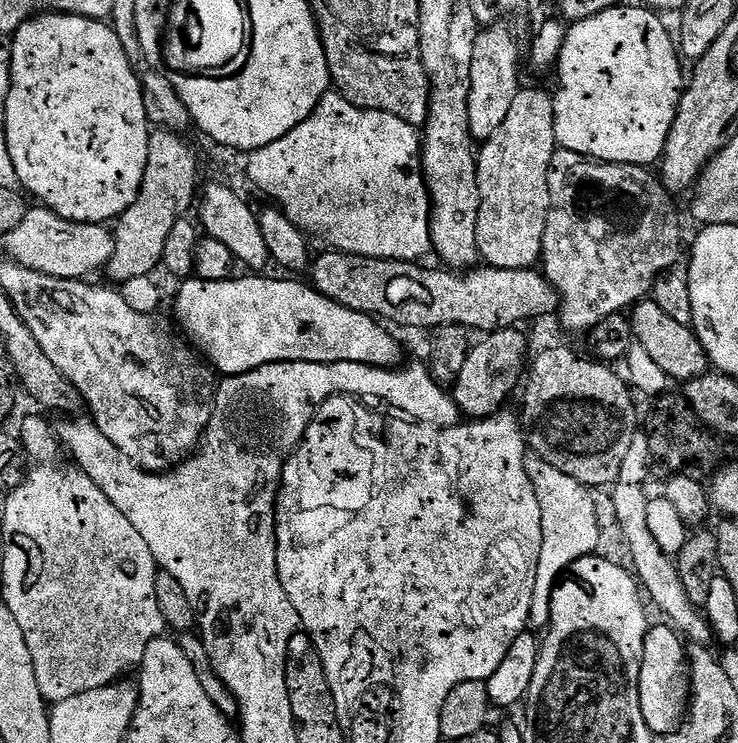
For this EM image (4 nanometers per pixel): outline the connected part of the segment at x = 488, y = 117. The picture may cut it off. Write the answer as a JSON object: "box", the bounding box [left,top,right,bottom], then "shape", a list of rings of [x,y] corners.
{"box":[470,26,522,142],"shape":[[[488,26],[477,35],[476,45],[474,46],[474,62],[470,62],[470,130],[472,131],[473,141],[483,142],[491,140],[494,134],[498,134],[502,122],[506,122],[506,114],[510,114],[510,105],[514,103],[514,98],[520,93],[522,81],[520,81],[520,48],[516,45],[516,40],[504,29],[504,26]]]}

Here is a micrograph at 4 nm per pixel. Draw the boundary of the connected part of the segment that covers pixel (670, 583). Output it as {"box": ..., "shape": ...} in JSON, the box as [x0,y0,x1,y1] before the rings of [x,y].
{"box":[611,434,714,644],"shape":[[[644,434],[633,436],[631,441],[630,450],[620,467],[620,477],[616,480],[611,492],[613,491],[612,512],[616,515],[617,522],[620,523],[620,532],[624,535],[625,542],[628,543],[634,575],[642,585],[647,599],[649,601],[652,599],[668,615],[667,623],[676,632],[686,637],[691,643],[708,644],[714,636],[708,617],[701,609],[694,606],[694,602],[690,602],[680,581],[675,559],[667,556],[658,546],[658,542],[654,542],[654,534],[650,534],[650,525],[646,520],[650,496],[649,493],[644,493],[643,484],[648,480],[648,463],[651,465],[654,460],[652,445],[648,443],[647,435]]]}

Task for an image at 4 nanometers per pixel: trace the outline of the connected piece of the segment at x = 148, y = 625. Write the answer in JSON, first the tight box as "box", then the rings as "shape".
{"box":[2,464,166,705],"shape":[[[40,464],[25,475],[24,480],[12,492],[7,493],[4,504],[4,592],[2,598],[10,606],[18,626],[22,626],[22,635],[26,637],[26,646],[30,646],[30,658],[34,658],[34,674],[38,677],[38,690],[49,705],[74,698],[74,694],[86,694],[86,690],[98,690],[108,684],[117,683],[123,672],[139,669],[150,642],[165,635],[166,625],[162,610],[158,610],[158,594],[154,594],[158,565],[150,546],[142,539],[142,534],[130,526],[130,521],[122,515],[122,510],[102,494],[94,482],[79,468],[68,464]]]}

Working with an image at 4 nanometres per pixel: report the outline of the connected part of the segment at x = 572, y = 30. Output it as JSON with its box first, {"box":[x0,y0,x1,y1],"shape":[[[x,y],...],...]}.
{"box":[554,6,686,166],"shape":[[[621,6],[611,8],[602,14],[594,14],[594,18],[577,20],[568,28],[566,42],[562,48],[558,73],[560,72],[560,89],[554,92],[554,130],[556,131],[557,145],[565,152],[576,152],[580,156],[587,156],[589,161],[603,162],[605,164],[634,164],[637,166],[652,166],[659,161],[664,154],[664,147],[668,141],[670,130],[674,126],[676,111],[680,105],[680,99],[684,96],[686,87],[686,72],[680,69],[681,53],[678,51],[677,41],[668,33],[668,28],[660,20],[653,9],[647,6],[641,8],[627,8]]]}

